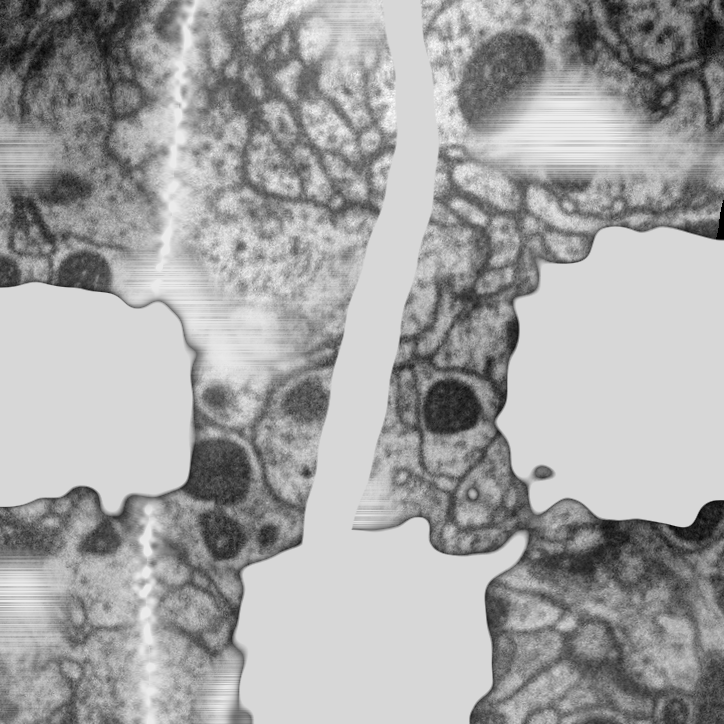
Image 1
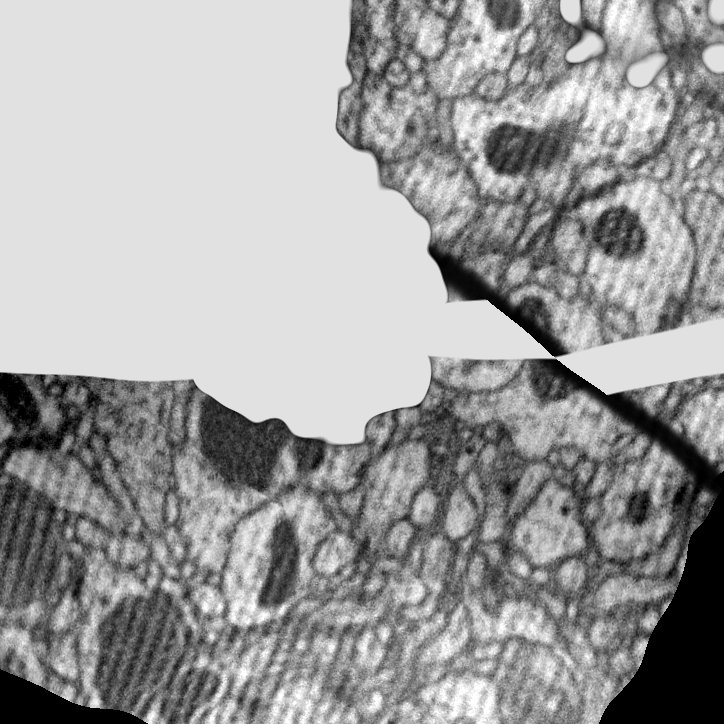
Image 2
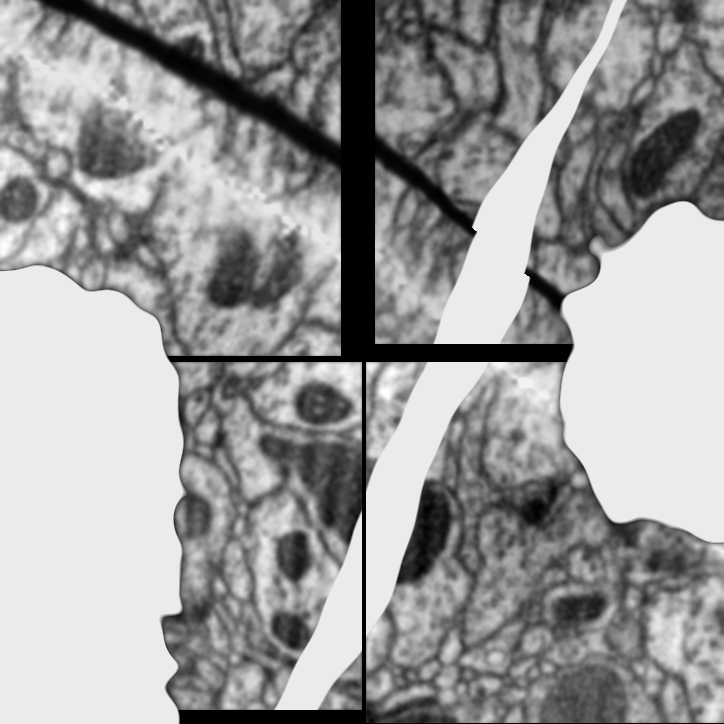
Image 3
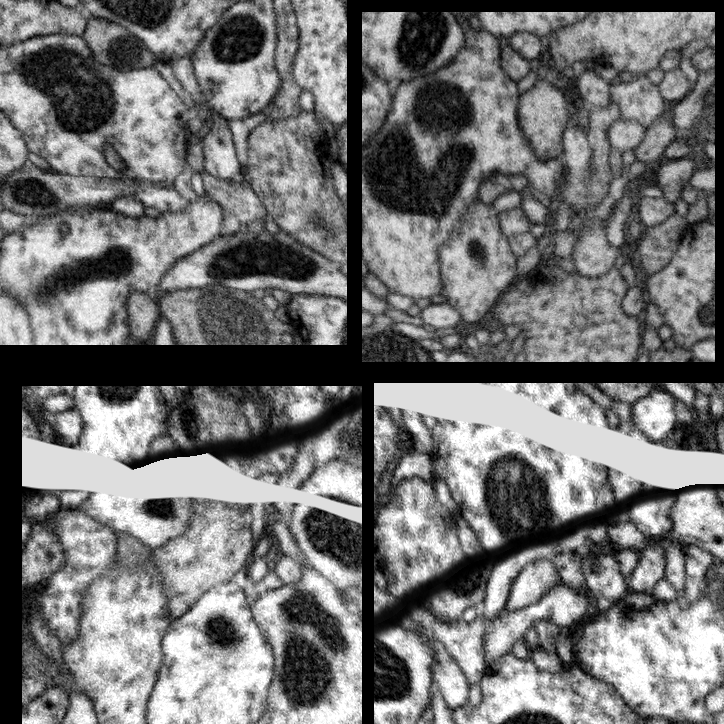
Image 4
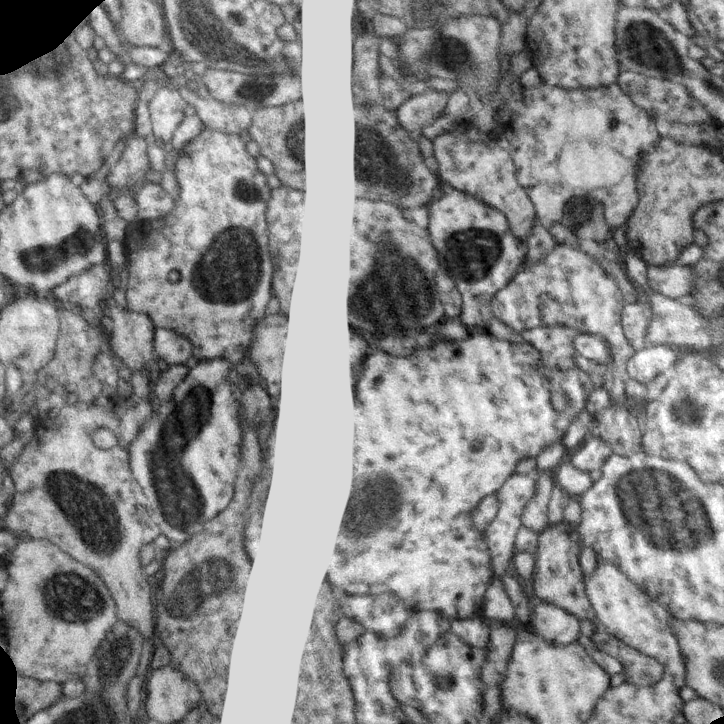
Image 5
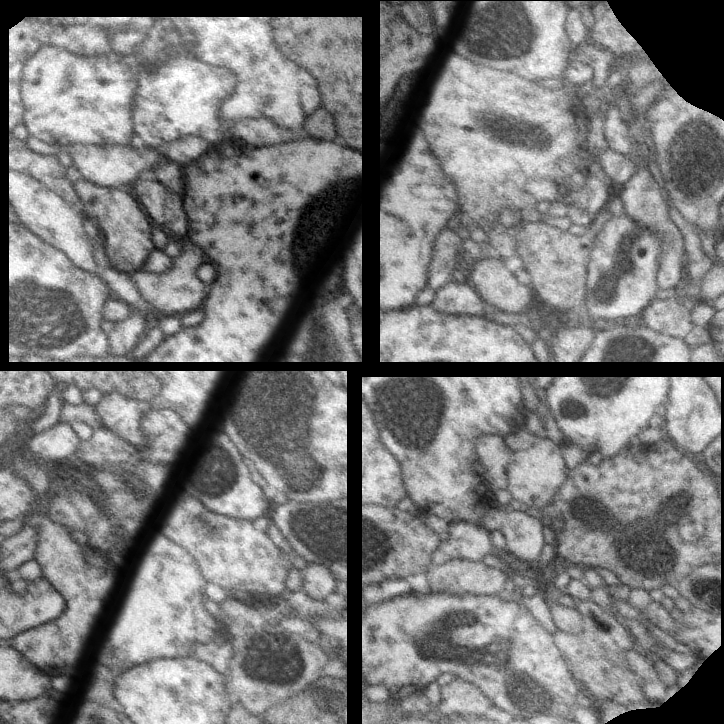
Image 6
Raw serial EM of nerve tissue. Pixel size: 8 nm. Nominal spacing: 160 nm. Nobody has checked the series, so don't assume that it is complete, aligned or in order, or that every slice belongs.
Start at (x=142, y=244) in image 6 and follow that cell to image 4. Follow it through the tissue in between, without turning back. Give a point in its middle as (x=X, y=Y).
(x=627, y=482)

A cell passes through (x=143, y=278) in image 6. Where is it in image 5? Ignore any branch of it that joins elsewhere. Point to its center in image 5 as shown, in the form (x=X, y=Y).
(x=513, y=495)

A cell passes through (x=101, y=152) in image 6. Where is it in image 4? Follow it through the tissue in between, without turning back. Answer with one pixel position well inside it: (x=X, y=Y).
(x=655, y=416)

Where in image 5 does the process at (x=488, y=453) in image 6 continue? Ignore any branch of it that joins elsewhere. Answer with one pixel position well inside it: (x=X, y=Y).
(x=153, y=203)

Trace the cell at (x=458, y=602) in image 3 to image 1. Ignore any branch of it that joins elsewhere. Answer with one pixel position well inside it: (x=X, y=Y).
(x=196, y=489)

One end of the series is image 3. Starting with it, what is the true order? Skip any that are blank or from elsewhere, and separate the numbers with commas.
3, 2, 4, 1, 5, 6

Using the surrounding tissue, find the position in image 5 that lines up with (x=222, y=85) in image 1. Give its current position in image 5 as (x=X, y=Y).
(x=465, y=619)

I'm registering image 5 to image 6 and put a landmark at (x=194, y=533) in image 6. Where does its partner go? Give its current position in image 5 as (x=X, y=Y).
(x=505, y=202)

